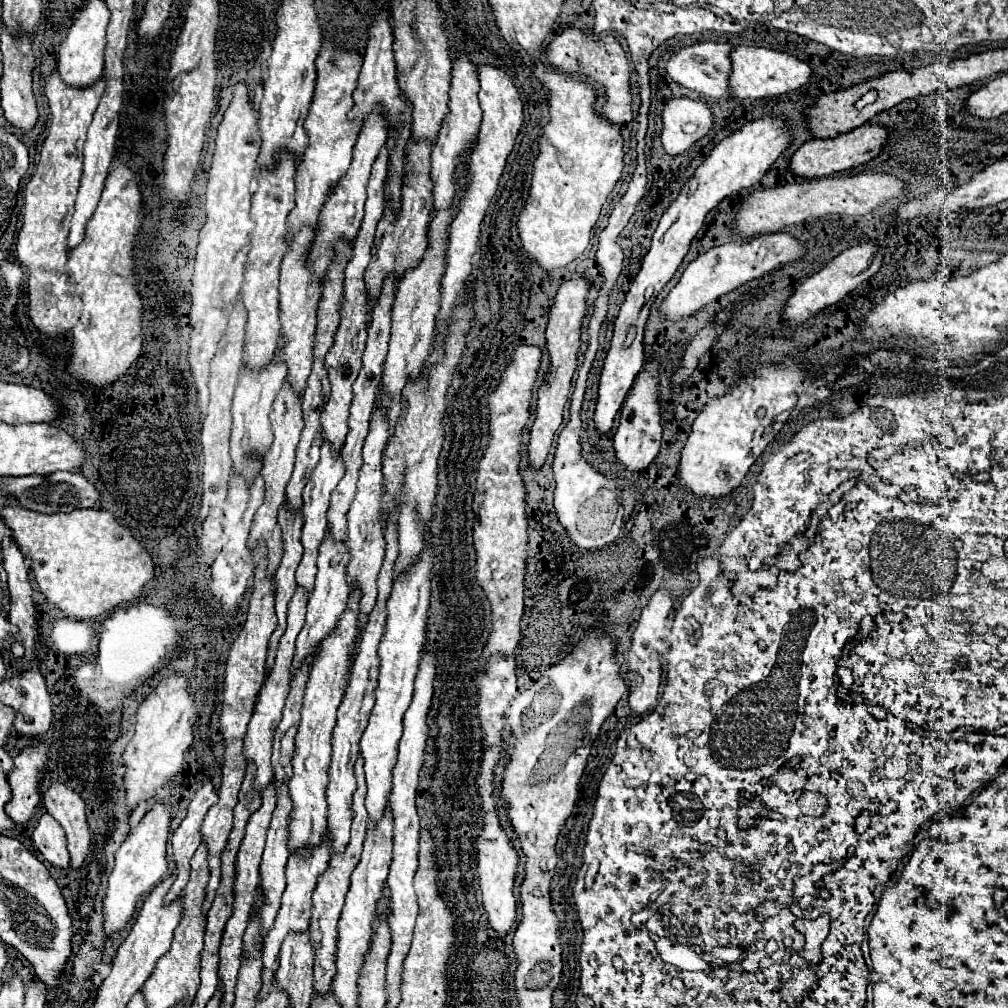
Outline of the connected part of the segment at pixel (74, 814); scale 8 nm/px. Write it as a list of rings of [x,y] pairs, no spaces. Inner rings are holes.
[[[52,783],[50,789],[44,793],[44,807],[66,831],[72,867],[80,867],[90,853],[92,843],[84,799],[66,785]]]

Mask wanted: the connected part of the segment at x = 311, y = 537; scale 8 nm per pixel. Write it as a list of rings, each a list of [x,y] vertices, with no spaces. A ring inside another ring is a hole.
[[[324,441],[322,443],[322,453],[320,453],[320,461],[314,469],[314,473],[310,475],[310,481],[306,483],[304,489],[304,527],[302,527],[302,545],[304,545],[304,557],[296,569],[296,581],[298,585],[302,585],[308,593],[314,589],[314,575],[316,575],[316,557],[318,557],[318,545],[326,535],[326,509],[330,507],[330,493],[336,489],[336,485],[340,483],[340,479],[344,477],[344,461],[338,449],[338,455],[332,455],[330,443]]]

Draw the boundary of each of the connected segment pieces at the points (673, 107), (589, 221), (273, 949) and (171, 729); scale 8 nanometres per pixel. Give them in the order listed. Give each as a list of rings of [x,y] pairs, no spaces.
[[[682,97],[666,103],[662,121],[664,129],[660,139],[666,153],[680,155],[710,133],[714,117],[708,103]]]
[[[534,67],[534,71],[538,71],[540,81],[546,83],[552,121],[544,127],[544,133],[540,137],[540,155],[534,161],[530,197],[524,211],[518,217],[518,231],[524,251],[530,253],[540,267],[556,269],[572,263],[590,247],[592,229],[600,217],[602,205],[606,203],[608,195],[612,193],[614,185],[620,181],[622,175],[624,137],[618,125],[606,121],[602,115],[596,113],[594,103],[598,99],[598,93],[592,85],[578,81],[570,75],[564,75],[562,71],[552,71],[546,67]]]
[[[326,833],[322,835],[322,845],[318,845],[318,849],[314,849],[314,853],[310,853],[310,857],[290,857],[288,859],[288,865],[286,865],[286,889],[284,889],[284,895],[282,895],[282,905],[280,905],[276,923],[270,929],[270,933],[266,935],[266,941],[264,941],[264,953],[262,953],[264,987],[262,987],[260,995],[258,995],[260,999],[264,999],[270,993],[272,977],[274,977],[274,971],[278,967],[278,953],[280,953],[280,945],[282,945],[284,937],[288,933],[294,933],[294,931],[306,931],[308,925],[310,925],[312,893],[314,893],[314,887],[316,887],[316,879],[318,879],[318,875],[322,871],[326,871],[328,861],[330,861],[330,849],[326,849]]]
[[[172,673],[168,677],[164,677],[158,687],[140,703],[138,713],[136,713],[136,733],[132,737],[132,741],[128,743],[126,751],[124,751],[124,765],[126,765],[126,775],[124,775],[124,787],[126,787],[126,807],[134,809],[140,801],[154,797],[156,789],[162,785],[170,785],[174,775],[178,773],[178,769],[184,763],[184,753],[188,751],[188,747],[194,741],[194,719],[198,717],[198,709],[194,703],[194,697],[188,693],[188,677],[182,673]]]

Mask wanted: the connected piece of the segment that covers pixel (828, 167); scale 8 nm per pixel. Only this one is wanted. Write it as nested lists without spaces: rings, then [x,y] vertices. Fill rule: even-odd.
[[[866,123],[860,129],[848,131],[848,133],[840,133],[838,137],[830,137],[830,139],[812,139],[808,143],[804,143],[792,157],[790,169],[792,173],[800,175],[800,177],[826,177],[826,175],[834,175],[838,171],[844,169],[852,169],[858,165],[864,165],[868,161],[872,161],[874,157],[880,155],[880,151],[884,149],[886,141],[888,141],[888,127],[884,125],[872,125]]]

